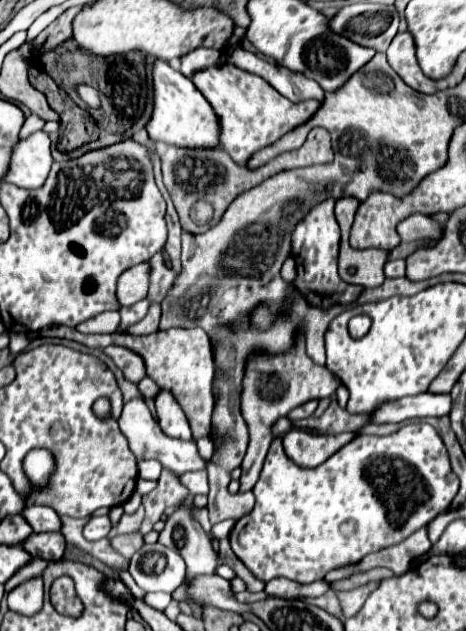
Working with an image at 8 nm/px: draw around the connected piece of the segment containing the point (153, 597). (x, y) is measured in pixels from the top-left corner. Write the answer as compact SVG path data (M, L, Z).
M146 593L144 595L144 603L150 607L156 607L158 611L164 611L170 601L172 601L172 597L164 595L164 593Z

